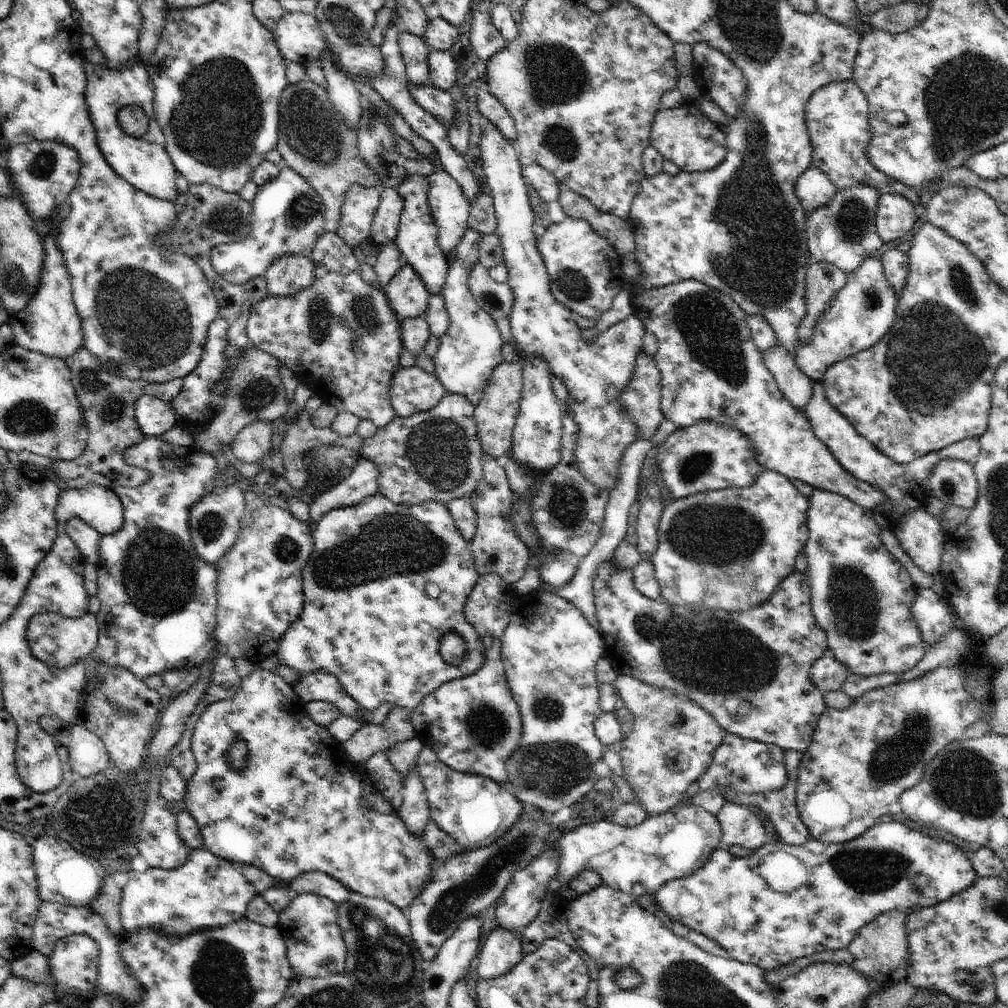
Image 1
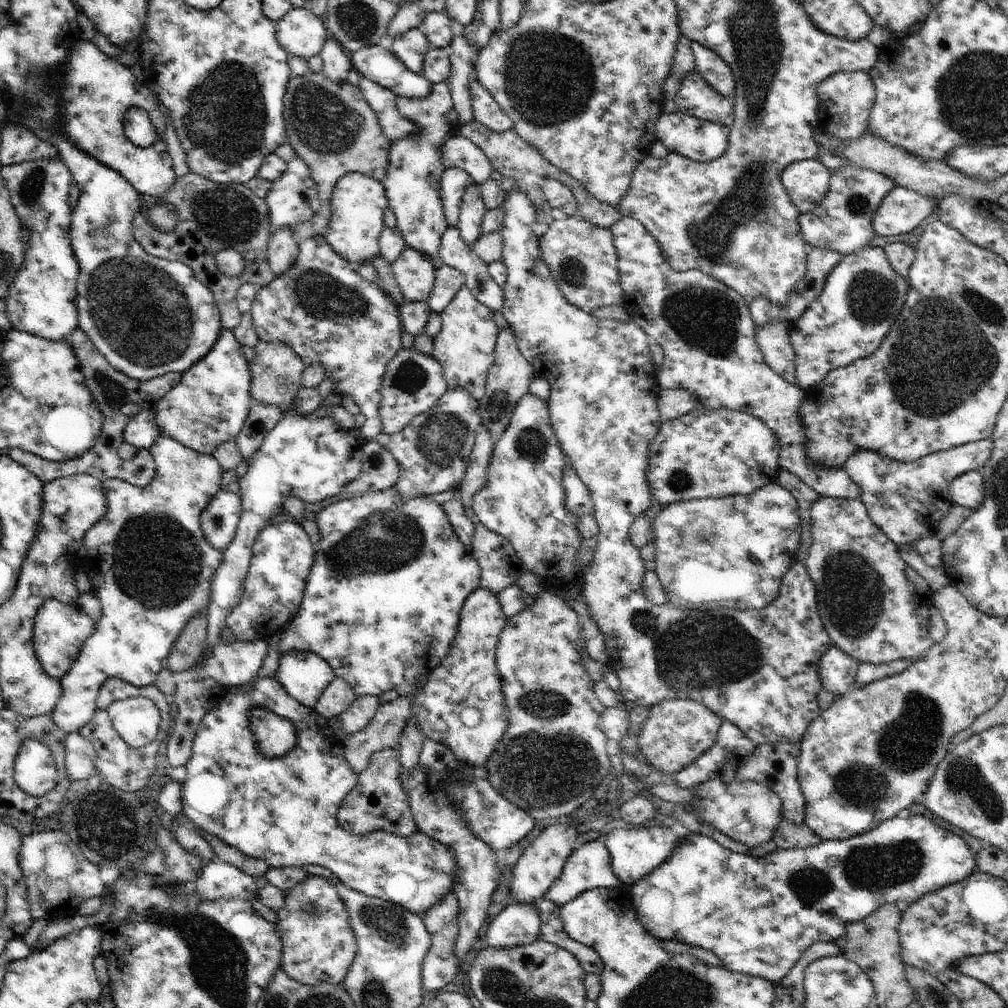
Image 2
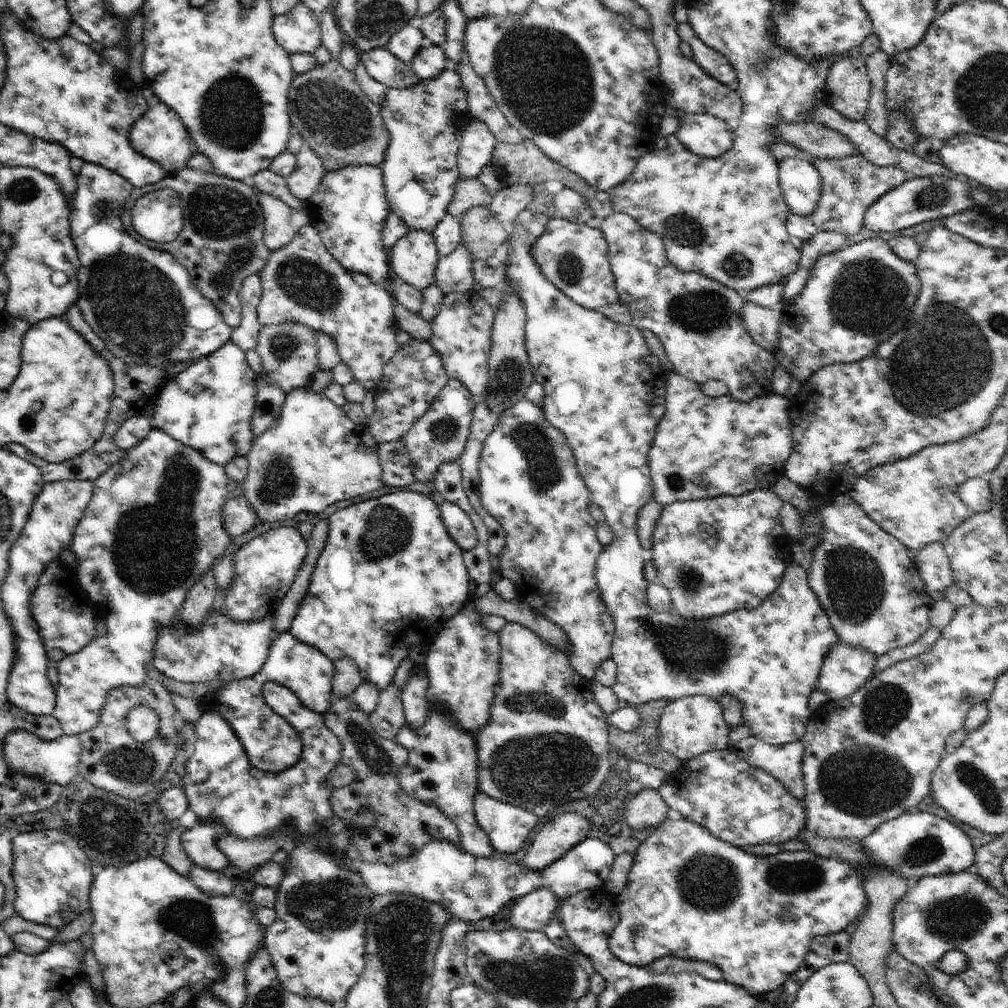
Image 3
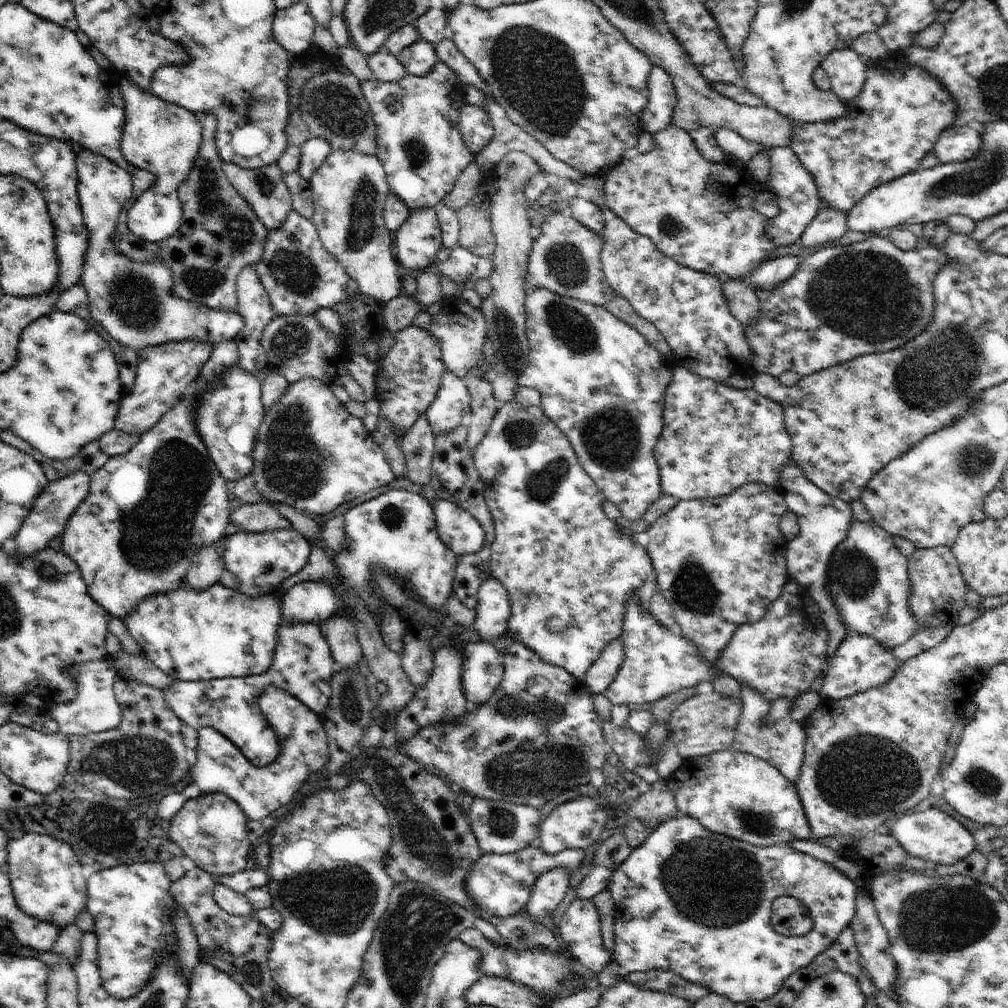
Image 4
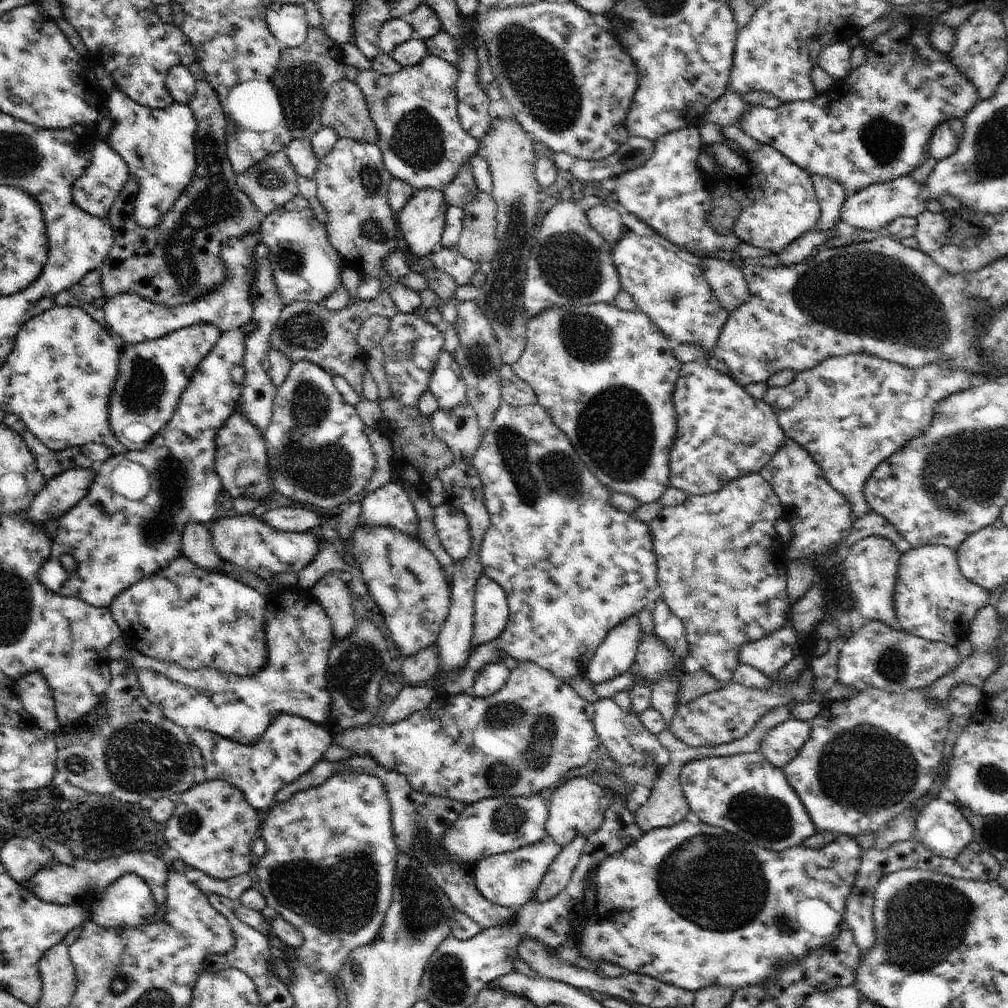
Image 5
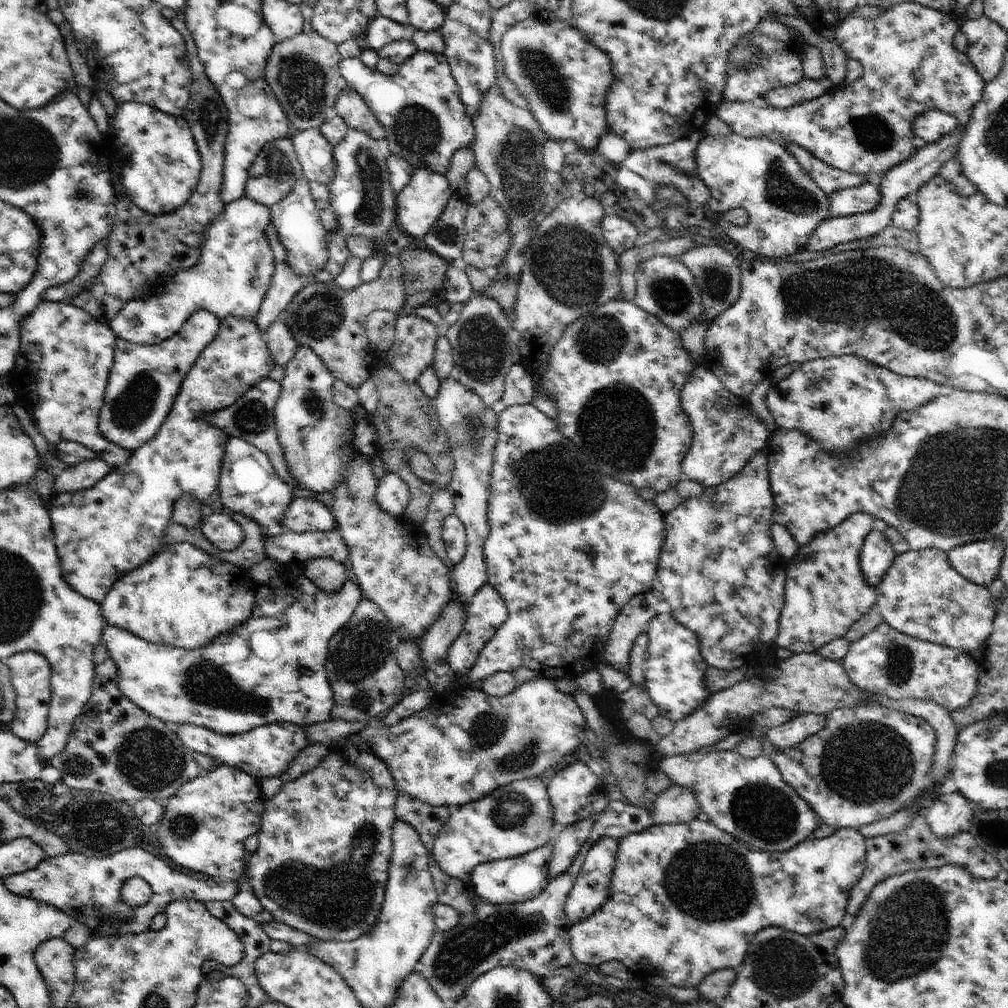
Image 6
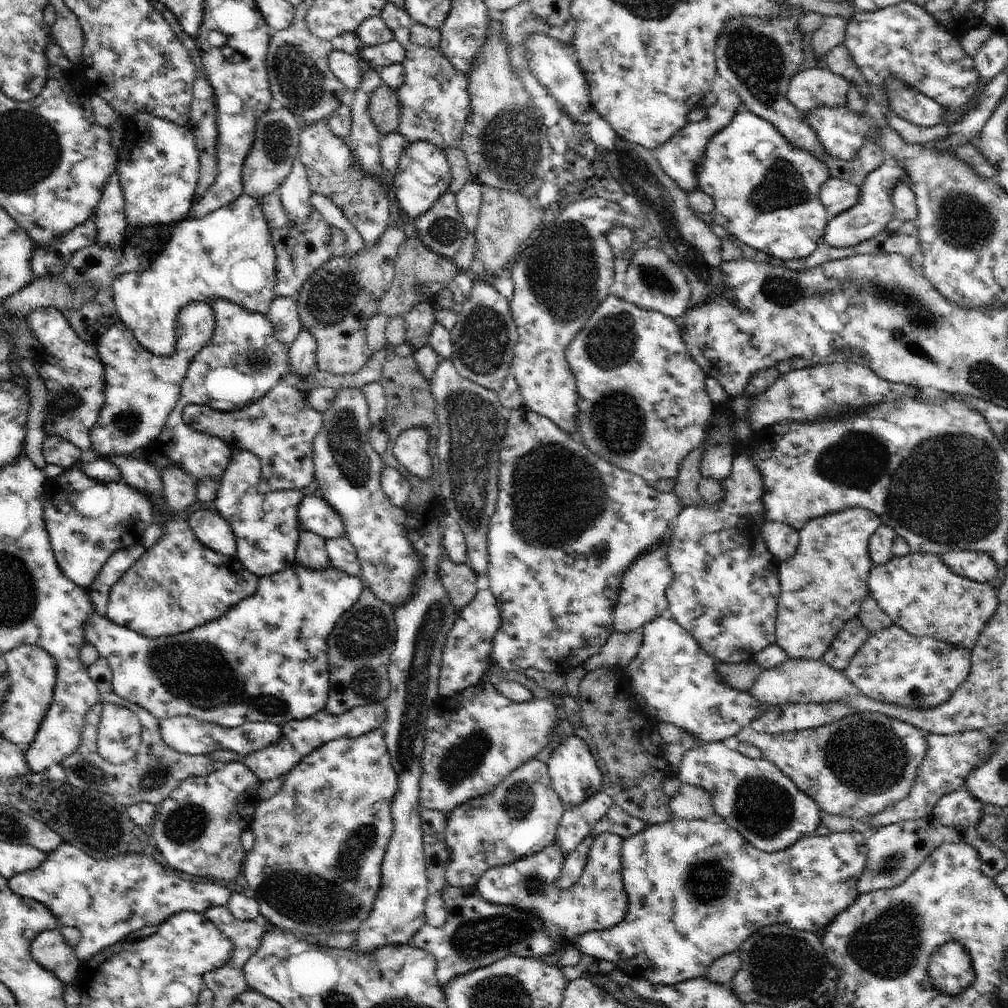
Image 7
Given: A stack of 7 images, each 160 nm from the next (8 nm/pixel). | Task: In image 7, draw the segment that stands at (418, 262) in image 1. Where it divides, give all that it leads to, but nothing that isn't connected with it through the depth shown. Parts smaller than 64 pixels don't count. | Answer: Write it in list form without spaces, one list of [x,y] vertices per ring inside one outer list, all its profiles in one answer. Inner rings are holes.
[[[409,42],[405,48],[406,58],[402,62],[404,84],[394,90],[402,104],[400,124],[396,132],[404,136],[408,145],[418,140],[426,140],[442,152],[448,148],[458,148],[462,130],[471,114],[467,76],[458,72],[438,47],[424,48]],[[336,51],[330,52],[328,56],[328,64],[332,73],[350,92],[358,90],[362,86],[364,80],[364,66],[356,55],[350,55],[346,52]]]

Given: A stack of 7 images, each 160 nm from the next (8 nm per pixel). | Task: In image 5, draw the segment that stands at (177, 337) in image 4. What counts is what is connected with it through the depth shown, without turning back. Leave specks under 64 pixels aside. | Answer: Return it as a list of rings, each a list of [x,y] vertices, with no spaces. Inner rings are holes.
[[[95,137],[93,159],[86,172],[72,183],[72,198],[75,203],[88,214],[106,217],[119,190],[126,184],[129,170],[124,159],[102,138]],[[261,230],[248,231],[239,237],[227,237],[221,241],[220,254],[224,261],[226,272],[229,277],[208,291],[205,295],[200,295],[196,300],[189,303],[164,306],[156,303],[151,303],[146,299],[142,299],[131,293],[122,293],[115,296],[112,300],[107,300],[104,305],[105,319],[107,328],[117,337],[122,344],[136,344],[144,341],[151,341],[166,336],[178,329],[189,327],[190,325],[206,323],[216,325],[221,332],[229,331],[230,329],[243,327],[252,318],[253,307],[253,288],[251,285],[255,282],[255,248],[261,243]]]

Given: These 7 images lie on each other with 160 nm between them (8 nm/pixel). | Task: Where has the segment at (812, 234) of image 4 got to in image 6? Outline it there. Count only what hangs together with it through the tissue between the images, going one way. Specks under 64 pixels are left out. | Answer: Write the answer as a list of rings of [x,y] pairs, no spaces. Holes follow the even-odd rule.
[[[788,143],[787,149],[795,156],[795,159],[802,165],[806,174],[828,195],[843,188],[855,187],[874,181],[874,177],[865,174],[854,174],[843,171],[827,162],[822,162],[809,150],[806,150],[798,143]]]

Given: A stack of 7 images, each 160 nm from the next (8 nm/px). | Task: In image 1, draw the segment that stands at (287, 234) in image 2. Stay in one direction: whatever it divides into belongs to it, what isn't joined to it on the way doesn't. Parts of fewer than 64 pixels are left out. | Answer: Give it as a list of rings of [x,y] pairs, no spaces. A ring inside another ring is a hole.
[[[302,254],[281,256],[269,264],[265,277],[268,281],[268,295],[290,296],[312,284],[314,262]]]

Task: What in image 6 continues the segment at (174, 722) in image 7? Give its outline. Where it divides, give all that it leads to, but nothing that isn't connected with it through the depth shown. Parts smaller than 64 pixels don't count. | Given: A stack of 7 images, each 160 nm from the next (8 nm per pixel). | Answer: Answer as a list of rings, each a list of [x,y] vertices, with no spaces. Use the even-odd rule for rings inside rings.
[[[275,722],[262,725],[248,732],[223,735],[195,724],[181,724],[178,738],[193,751],[215,758],[220,765],[230,765],[255,776],[263,784],[264,780],[280,776],[298,753],[308,745],[304,727],[289,722]]]

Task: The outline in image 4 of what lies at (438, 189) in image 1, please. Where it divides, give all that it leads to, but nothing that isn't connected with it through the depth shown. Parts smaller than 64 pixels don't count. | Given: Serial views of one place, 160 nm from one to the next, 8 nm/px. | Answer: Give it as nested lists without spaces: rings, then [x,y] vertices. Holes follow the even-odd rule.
[[[468,103],[461,106],[459,125],[466,146],[475,156],[492,140],[495,131],[487,110]]]

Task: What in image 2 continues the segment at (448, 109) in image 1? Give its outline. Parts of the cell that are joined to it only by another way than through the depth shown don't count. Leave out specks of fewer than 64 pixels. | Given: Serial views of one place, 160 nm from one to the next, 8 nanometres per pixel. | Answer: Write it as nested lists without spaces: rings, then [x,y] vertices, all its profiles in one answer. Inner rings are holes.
[[[372,45],[350,56],[354,70],[362,77],[392,90],[398,97],[417,99],[430,94],[431,82],[411,71],[390,49]]]

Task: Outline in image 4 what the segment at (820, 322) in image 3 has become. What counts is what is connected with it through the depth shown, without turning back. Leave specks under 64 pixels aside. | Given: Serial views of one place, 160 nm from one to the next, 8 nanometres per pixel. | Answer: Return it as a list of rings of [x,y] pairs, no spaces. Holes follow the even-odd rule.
[[[872,236],[861,242],[850,243],[846,246],[828,246],[822,248],[811,255],[808,255],[798,265],[798,268],[785,281],[778,283],[773,289],[767,291],[754,285],[756,296],[759,300],[759,311],[757,319],[750,325],[743,328],[748,346],[751,346],[751,366],[753,367],[752,375],[767,374],[778,379],[786,370],[797,372],[801,377],[805,377],[819,370],[854,360],[856,357],[867,355],[870,353],[885,353],[896,349],[901,349],[908,341],[915,339],[922,334],[927,326],[935,317],[935,296],[933,295],[933,286],[935,276],[941,268],[948,268],[951,260],[940,249],[934,246],[926,248],[914,248],[909,251],[903,251],[894,246],[887,237]]]

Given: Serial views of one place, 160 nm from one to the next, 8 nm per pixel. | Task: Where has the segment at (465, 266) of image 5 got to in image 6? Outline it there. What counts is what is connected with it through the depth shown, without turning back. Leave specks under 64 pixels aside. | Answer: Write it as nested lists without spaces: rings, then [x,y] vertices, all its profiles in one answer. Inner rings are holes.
[[[460,261],[448,263],[441,294],[445,295],[445,300],[451,303],[451,305],[454,305],[458,302],[462,305],[465,305],[476,294],[474,288],[472,285],[470,285],[470,280],[468,279],[468,276],[464,271],[464,267]]]

